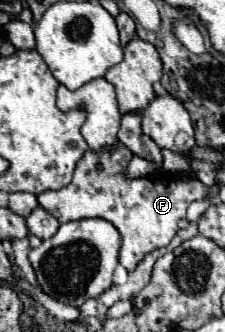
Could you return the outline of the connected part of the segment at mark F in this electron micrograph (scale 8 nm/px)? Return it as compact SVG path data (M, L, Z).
M121 145L117 153L109 153L109 165L105 165L105 173L97 173L97 169L93 169L93 161L97 161L97 157L87 151L73 173L73 181L65 189L41 193L41 197L37 197L39 205L53 213L61 223L87 217L101 217L111 221L123 239L119 263L127 271L133 271L139 261L153 249L169 245L179 229L179 221L185 219L187 207L193 201L205 199L209 193L209 187L201 185L201 181L191 175L173 179L125 179L123 169L131 157L133 153Z

